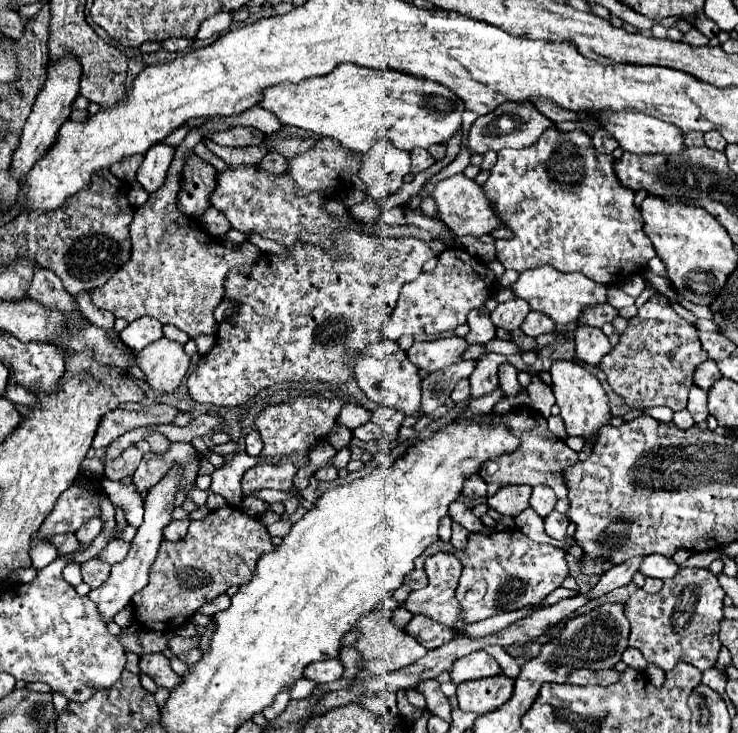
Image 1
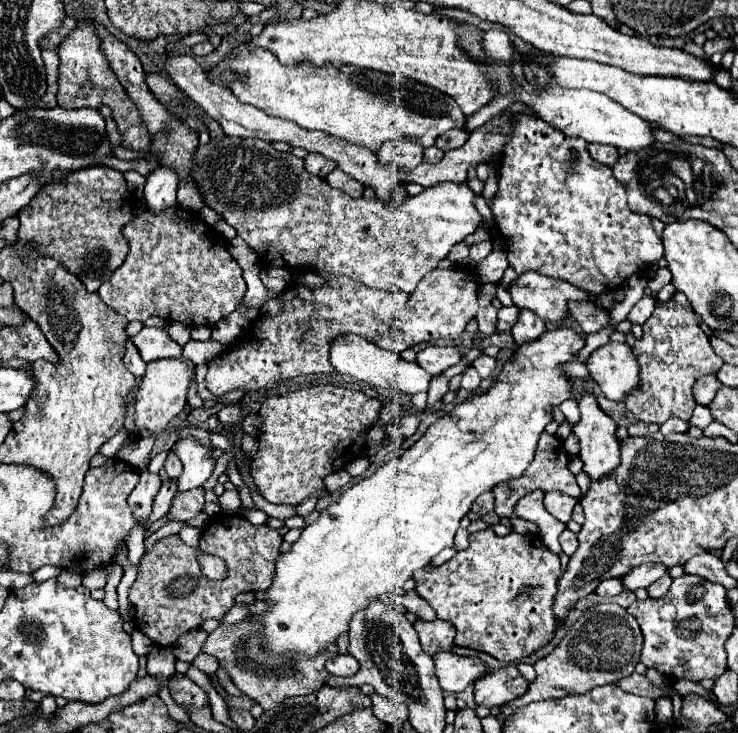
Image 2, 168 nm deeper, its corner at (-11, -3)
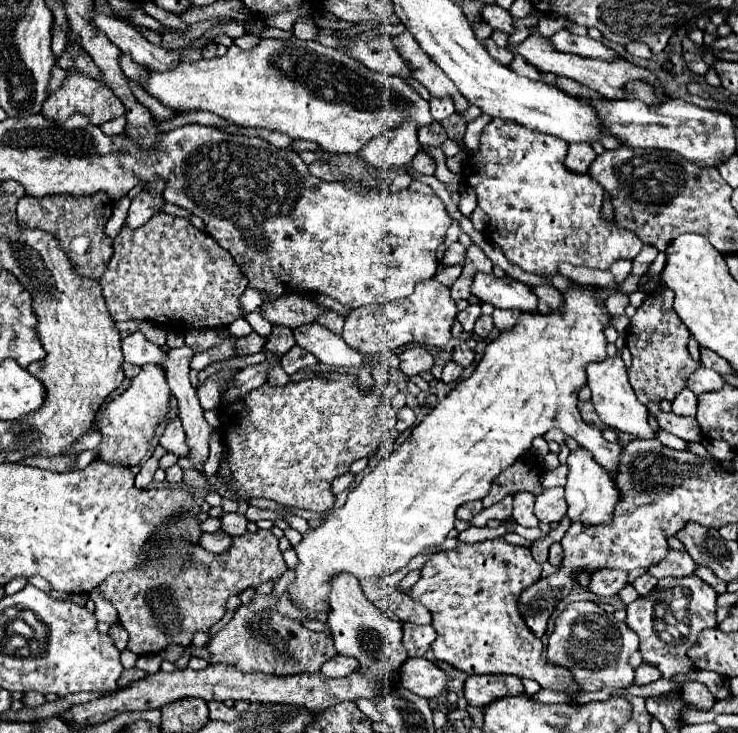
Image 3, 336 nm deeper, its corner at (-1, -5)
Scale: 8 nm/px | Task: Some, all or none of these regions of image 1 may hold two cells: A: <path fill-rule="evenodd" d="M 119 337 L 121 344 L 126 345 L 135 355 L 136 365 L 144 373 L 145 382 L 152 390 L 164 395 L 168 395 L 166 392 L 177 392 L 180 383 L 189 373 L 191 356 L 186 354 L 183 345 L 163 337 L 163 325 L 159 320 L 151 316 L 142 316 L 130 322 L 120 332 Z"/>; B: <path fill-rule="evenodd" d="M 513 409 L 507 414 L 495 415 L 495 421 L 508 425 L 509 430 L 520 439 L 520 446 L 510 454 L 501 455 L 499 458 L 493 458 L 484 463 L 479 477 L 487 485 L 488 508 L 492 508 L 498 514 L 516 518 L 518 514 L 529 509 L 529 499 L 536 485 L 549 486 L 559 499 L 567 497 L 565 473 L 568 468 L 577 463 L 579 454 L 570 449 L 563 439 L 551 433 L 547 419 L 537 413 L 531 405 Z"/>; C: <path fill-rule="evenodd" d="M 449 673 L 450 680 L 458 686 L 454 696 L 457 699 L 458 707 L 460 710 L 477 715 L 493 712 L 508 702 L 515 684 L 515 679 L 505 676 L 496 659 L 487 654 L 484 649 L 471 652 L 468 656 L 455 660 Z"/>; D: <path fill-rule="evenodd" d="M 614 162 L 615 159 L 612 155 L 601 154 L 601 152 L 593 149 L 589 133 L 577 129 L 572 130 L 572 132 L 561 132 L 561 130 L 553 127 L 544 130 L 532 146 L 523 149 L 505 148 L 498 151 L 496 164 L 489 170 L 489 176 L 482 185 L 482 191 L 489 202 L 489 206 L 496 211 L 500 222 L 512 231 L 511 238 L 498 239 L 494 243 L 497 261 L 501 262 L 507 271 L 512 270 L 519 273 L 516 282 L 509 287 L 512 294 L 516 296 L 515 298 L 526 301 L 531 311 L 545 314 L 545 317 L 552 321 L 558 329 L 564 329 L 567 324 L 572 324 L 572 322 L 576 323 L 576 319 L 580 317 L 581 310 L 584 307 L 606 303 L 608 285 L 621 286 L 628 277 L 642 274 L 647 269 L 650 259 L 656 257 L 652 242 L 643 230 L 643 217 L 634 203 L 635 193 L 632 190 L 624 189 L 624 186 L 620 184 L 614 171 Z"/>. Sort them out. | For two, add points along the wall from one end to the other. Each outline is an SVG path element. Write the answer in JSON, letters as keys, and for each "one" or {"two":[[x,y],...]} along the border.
{"A":{"two":[[162,337],[148,343],[138,353],[134,354]]},"B":{"two":[[532,487],[526,484],[504,486],[488,499]]},"C":{"two":[[501,673],[488,677],[468,679],[457,684]]},"D":{"two":[[519,273],[525,269],[547,264],[559,271],[582,273],[600,284],[607,285]]}}

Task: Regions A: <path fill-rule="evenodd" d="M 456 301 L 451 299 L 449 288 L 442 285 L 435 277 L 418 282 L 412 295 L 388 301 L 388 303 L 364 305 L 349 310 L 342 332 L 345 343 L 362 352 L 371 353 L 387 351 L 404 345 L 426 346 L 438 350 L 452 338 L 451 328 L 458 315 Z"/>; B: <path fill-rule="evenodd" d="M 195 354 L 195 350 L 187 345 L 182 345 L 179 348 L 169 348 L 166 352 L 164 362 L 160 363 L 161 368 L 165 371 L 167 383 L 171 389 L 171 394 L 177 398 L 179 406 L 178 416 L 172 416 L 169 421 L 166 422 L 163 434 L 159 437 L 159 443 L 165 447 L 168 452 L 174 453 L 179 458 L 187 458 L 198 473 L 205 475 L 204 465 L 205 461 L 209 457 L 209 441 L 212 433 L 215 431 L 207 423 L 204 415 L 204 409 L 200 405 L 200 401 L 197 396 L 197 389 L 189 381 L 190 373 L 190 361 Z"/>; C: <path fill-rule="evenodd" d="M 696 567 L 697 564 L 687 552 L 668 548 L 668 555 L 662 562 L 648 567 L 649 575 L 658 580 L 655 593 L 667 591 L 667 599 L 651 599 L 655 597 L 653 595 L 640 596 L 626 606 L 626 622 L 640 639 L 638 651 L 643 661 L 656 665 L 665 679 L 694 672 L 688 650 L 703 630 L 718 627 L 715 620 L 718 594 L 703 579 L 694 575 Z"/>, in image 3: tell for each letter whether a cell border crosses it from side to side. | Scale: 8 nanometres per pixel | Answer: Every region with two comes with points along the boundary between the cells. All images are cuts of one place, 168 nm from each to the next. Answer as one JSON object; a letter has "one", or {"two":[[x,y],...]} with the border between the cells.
{"A":"one","B":{"two":[[178,416],[184,431],[185,442],[188,446],[186,457]]},"C":{"two":[[693,574],[680,577],[665,576],[658,580]]}}

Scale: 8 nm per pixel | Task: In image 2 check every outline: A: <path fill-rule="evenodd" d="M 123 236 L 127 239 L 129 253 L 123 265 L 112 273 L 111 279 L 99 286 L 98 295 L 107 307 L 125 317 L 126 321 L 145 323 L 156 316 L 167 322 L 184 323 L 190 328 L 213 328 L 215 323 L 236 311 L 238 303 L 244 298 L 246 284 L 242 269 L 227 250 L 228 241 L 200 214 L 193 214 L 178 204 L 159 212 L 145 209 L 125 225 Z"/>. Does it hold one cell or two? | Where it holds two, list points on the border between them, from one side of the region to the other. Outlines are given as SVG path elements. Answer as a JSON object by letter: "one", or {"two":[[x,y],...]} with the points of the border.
{"A":"one"}

